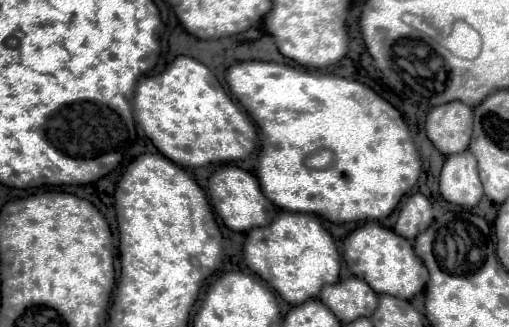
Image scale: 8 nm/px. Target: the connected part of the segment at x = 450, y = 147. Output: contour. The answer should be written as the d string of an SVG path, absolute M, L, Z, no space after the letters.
M462 102L432 108L426 116L426 136L444 156L464 152L472 136L472 108Z

